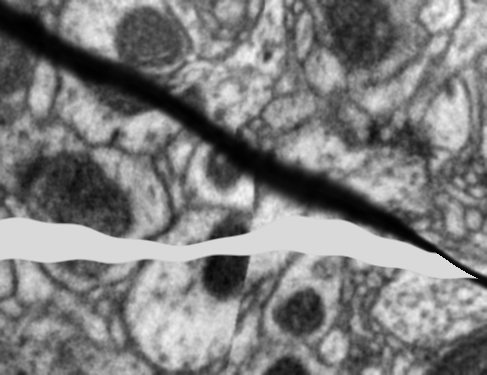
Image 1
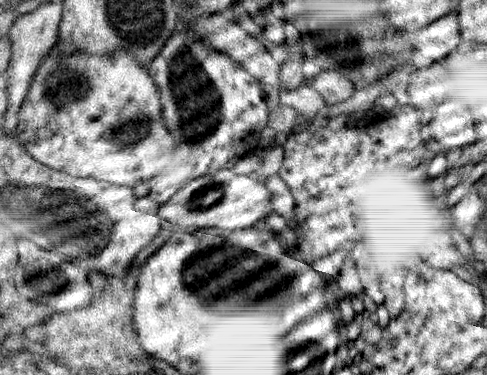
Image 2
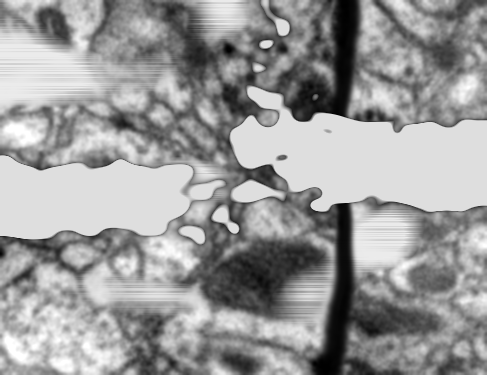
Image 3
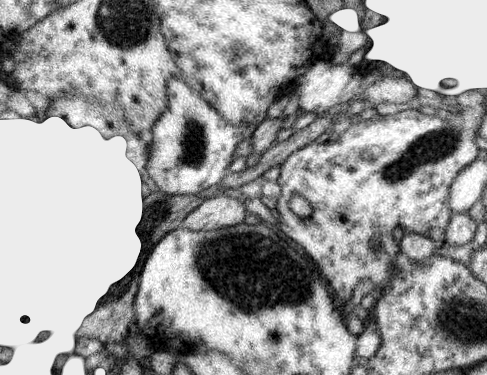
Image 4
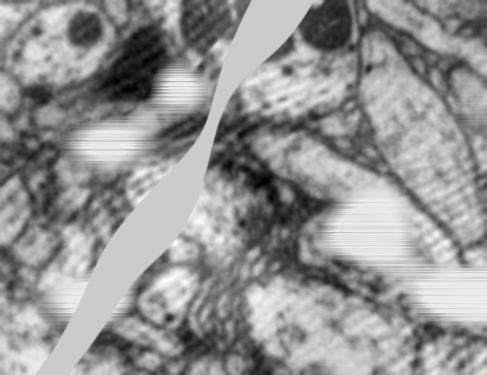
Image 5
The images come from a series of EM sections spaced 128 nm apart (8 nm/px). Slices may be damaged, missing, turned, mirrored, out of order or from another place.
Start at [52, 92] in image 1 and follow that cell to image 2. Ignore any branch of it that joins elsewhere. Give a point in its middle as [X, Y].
[36, 33]

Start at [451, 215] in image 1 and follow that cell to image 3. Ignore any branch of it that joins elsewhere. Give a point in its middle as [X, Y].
[9, 261]

